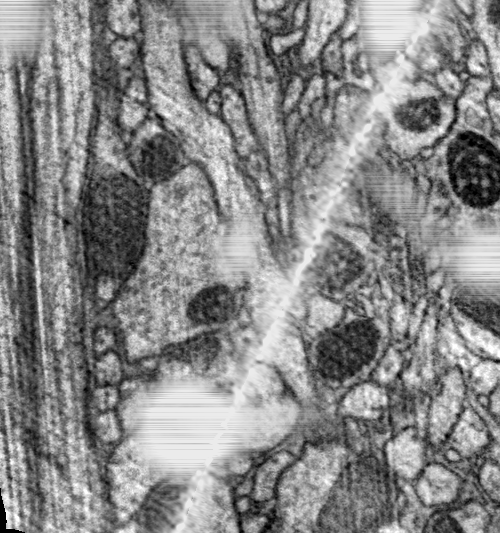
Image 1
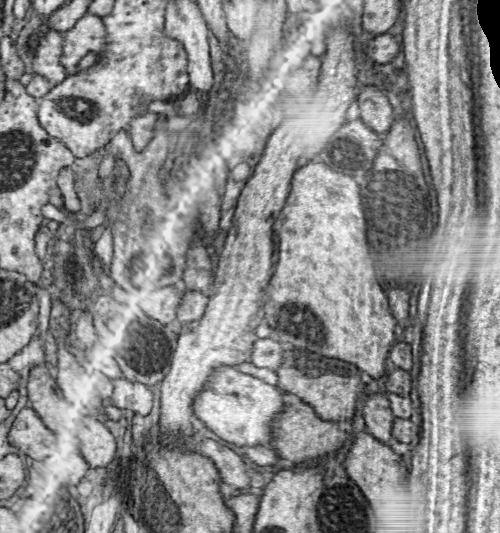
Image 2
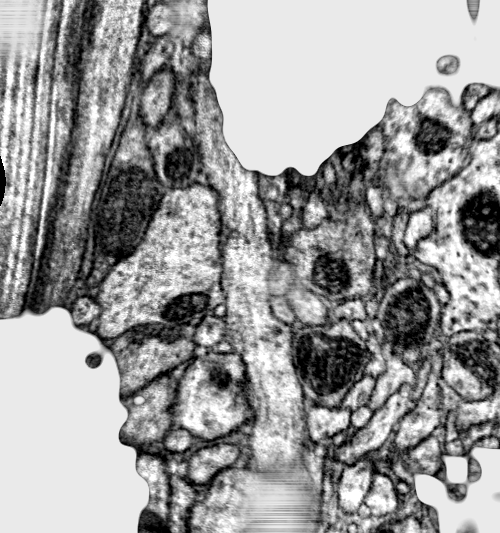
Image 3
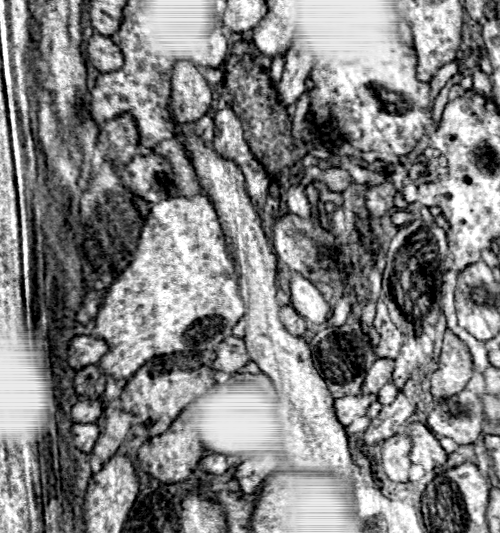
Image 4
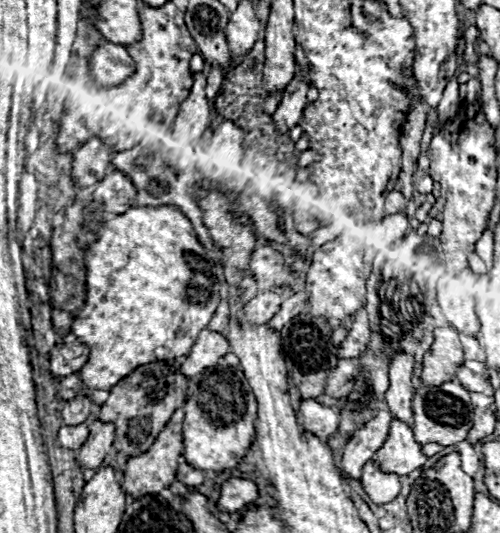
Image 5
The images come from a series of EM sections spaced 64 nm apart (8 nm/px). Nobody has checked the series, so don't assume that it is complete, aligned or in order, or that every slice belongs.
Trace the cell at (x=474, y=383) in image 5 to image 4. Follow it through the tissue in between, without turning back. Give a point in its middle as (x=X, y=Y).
(x=498, y=381)

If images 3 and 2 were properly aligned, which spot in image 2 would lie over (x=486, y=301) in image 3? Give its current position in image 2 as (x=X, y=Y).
(x=2, y=231)

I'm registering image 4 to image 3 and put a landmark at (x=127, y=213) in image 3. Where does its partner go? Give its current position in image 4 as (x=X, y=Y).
(x=116, y=232)

